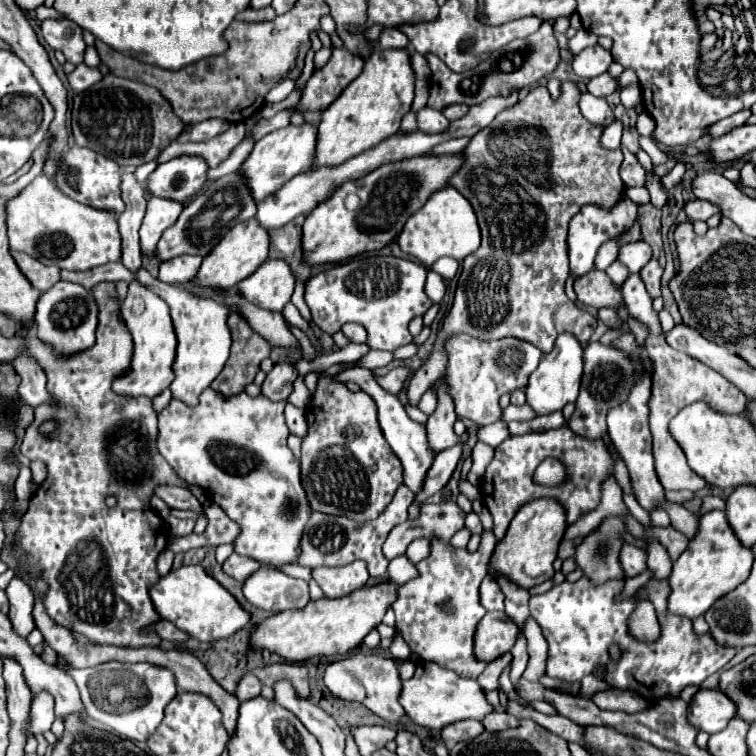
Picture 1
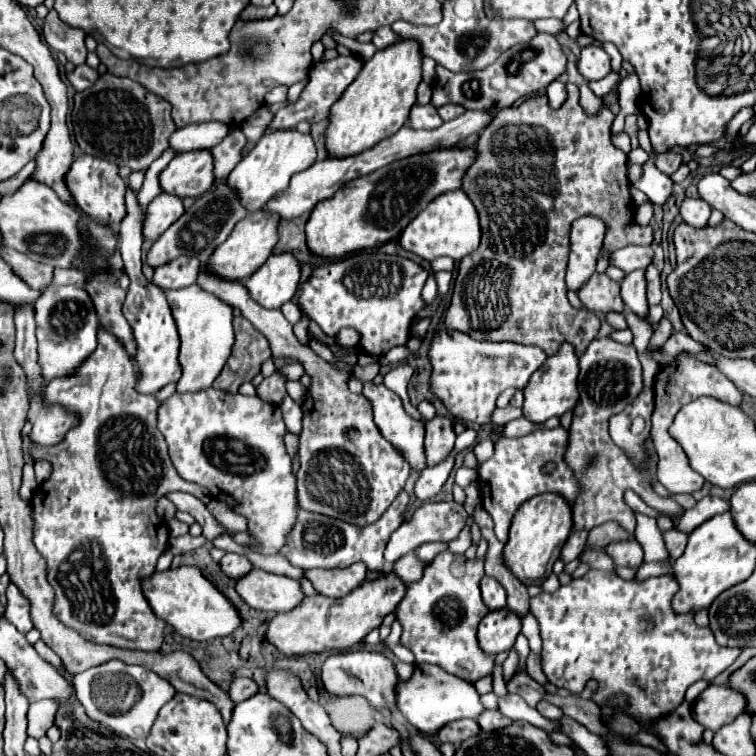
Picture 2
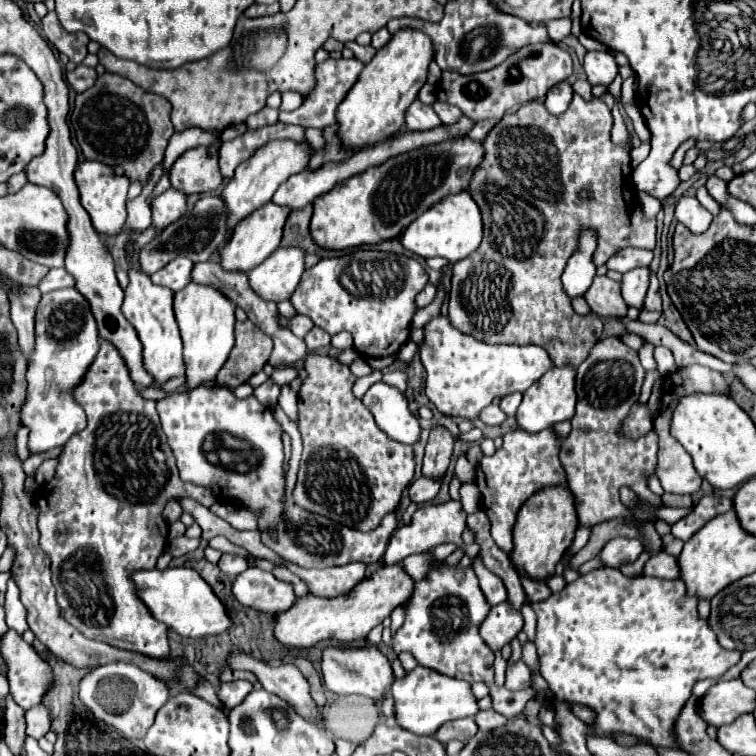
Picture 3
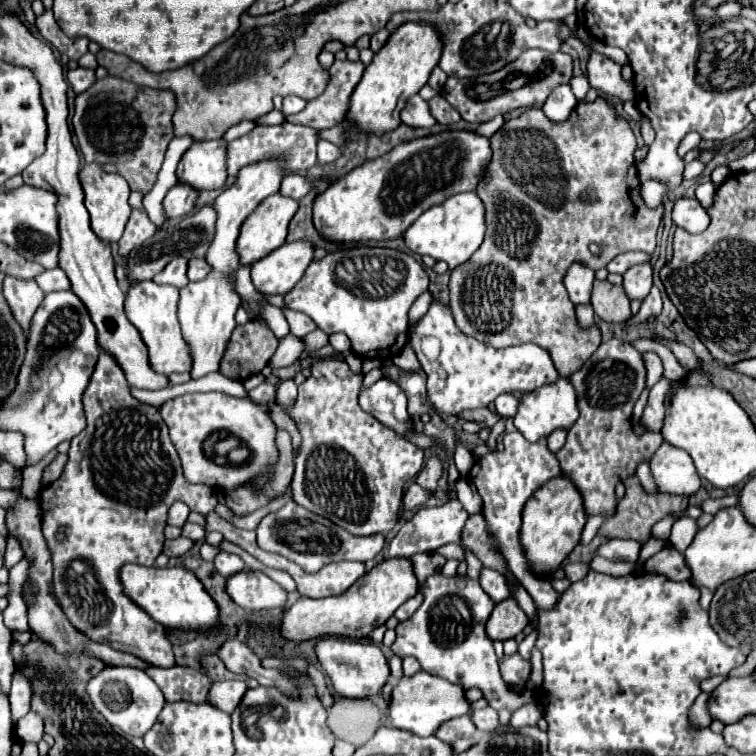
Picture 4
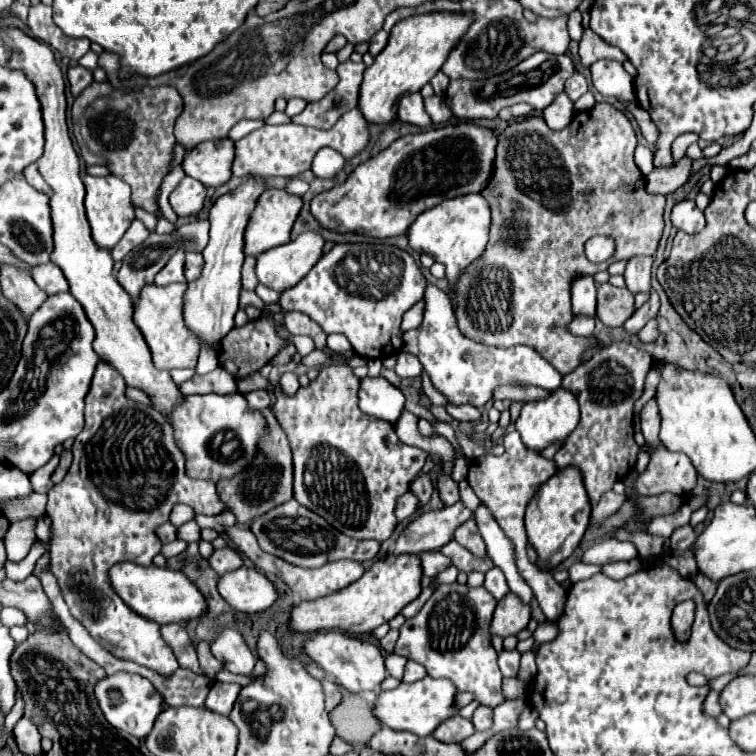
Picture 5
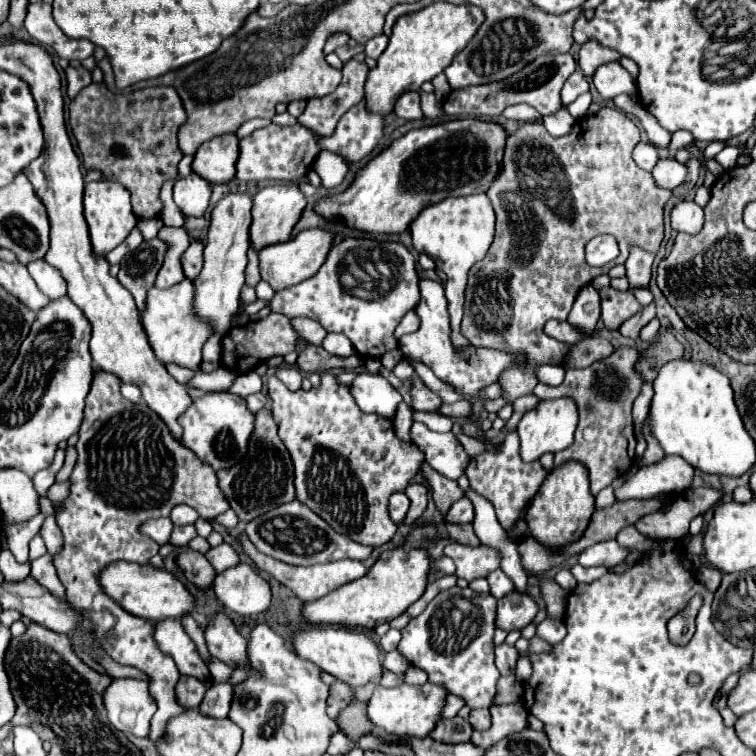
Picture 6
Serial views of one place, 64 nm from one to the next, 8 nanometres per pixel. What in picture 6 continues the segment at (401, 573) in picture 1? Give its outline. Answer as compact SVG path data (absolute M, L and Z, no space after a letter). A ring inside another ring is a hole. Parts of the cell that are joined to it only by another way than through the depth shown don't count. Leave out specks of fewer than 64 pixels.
M442 556L442 558L432 560L430 566L432 566L432 570L440 570L444 574L454 574L454 562L448 556Z

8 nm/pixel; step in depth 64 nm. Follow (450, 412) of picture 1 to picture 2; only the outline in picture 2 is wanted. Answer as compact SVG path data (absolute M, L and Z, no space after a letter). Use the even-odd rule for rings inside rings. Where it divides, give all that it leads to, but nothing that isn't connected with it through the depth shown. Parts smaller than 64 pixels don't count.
M436 416L426 422L426 456L428 456L428 466L438 464L448 456L448 452L454 446L456 434L454 434L454 422L448 416Z

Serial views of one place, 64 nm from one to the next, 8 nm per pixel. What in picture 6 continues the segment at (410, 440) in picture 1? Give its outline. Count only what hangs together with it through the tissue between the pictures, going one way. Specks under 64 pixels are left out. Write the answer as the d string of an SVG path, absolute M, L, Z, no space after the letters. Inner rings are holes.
M360 374L352 382L352 394L362 412L378 414L394 420L396 408L402 402L400 392L380 374Z

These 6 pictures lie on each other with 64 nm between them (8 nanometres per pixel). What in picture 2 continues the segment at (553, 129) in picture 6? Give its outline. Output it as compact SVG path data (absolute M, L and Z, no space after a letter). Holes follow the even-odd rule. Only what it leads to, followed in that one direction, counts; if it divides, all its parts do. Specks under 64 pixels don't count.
M554 80L552 84L548 84L546 94L548 94L548 100L550 100L552 108L560 108L560 104L566 100L566 88L560 80Z

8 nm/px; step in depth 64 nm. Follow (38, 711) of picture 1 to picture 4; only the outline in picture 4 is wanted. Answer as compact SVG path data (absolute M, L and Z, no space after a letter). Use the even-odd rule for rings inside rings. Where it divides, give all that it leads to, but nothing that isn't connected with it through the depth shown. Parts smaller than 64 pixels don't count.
M30 712L24 718L20 718L18 728L16 728L16 736L22 742L40 742L44 736L44 720L40 714Z

